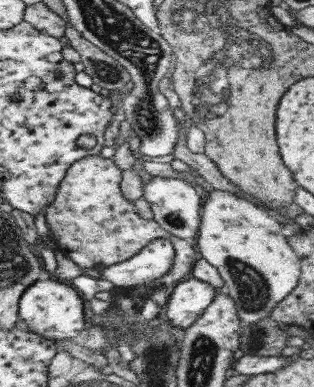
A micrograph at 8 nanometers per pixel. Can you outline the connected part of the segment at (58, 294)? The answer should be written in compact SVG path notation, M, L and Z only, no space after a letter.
M52 276L42 277L22 296L20 304L21 326L47 339L75 338L89 324L85 317L83 297L73 285L63 284Z

